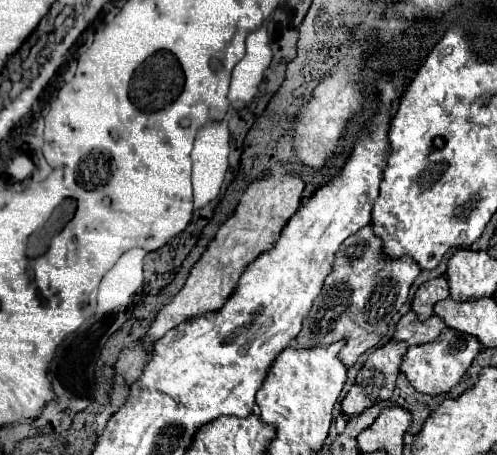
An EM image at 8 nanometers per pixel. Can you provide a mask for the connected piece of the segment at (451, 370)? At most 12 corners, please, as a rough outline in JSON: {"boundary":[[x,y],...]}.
{"boundary":[[447,327],[409,347],[401,373],[419,393],[447,393],[481,343]]}

